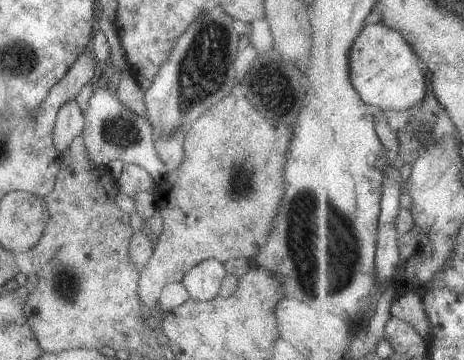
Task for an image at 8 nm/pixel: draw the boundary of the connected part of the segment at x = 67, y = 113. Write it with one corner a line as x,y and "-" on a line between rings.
74,99
63,103
57,110
52,131
53,145
60,156
67,153
69,143
82,133
84,117

